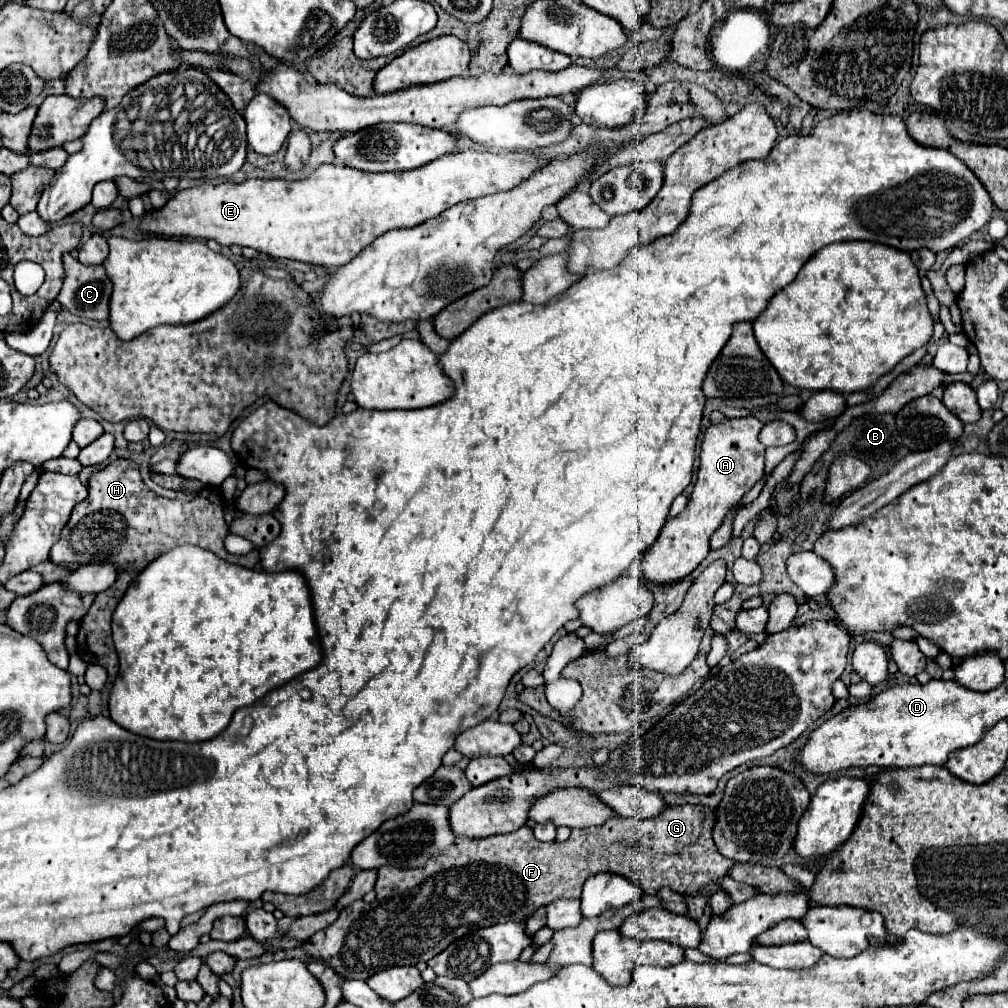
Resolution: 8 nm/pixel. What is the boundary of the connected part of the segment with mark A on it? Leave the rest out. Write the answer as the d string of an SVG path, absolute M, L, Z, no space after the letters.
M750 415L742 419L728 419L728 423L712 425L706 431L694 491L686 509L680 515L666 519L658 539L642 557L642 571L646 581L656 585L678 583L686 579L710 553L710 537L720 527L728 509L762 479L766 449L758 441L762 425L764 423L758 417Z

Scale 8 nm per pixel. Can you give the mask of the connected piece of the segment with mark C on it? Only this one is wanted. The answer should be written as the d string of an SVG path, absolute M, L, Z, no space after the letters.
M70 253L64 255L64 285L56 301L72 315L88 319L108 319L112 281L104 271L104 265L86 267Z

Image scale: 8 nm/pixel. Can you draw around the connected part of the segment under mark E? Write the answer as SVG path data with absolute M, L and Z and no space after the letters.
M462 149L448 153L446 157L438 157L438 161L430 161L422 169L412 171L396 171L396 173L366 173L342 165L318 165L308 177L286 181L286 179L246 179L244 183L206 183L196 185L172 195L172 199L154 213L150 219L142 219L142 229L160 233L166 237L194 237L194 239L214 239L220 245L240 245L254 247L272 257L294 259L310 265L324 267L340 267L354 259L366 245L370 245L376 237L384 235L392 229L412 229L422 225L428 219L438 217L442 211L450 209L456 203L478 199L482 195L490 195L496 191L508 191L520 185L524 179L534 175L538 169L546 167L550 159L524 153L524 151L508 151L508 153L492 153L478 149Z

